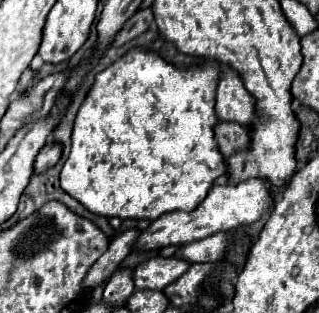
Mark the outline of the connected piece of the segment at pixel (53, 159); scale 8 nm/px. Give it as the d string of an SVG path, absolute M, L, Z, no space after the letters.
M50 141L46 143L46 147L42 147L42 151L38 153L38 159L36 159L36 167L34 171L48 171L50 167L54 167L62 157L62 145L56 143L56 141Z

